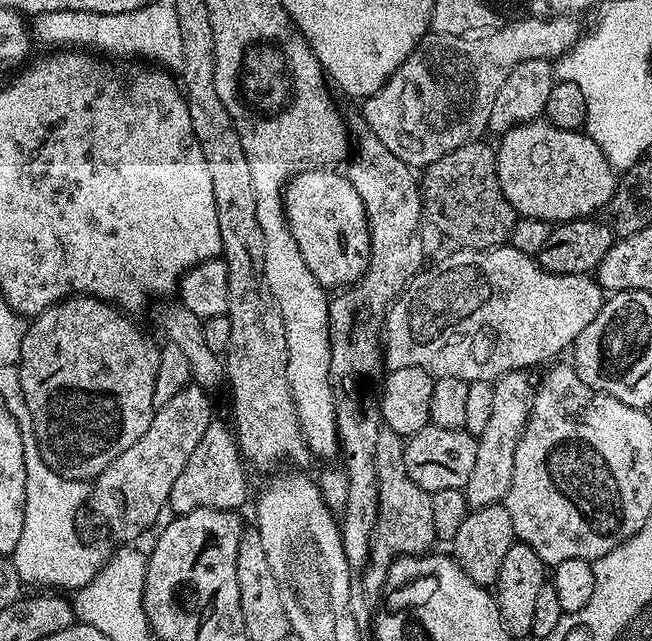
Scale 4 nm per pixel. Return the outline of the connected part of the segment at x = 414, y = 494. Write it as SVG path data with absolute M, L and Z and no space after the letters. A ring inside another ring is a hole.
M381 431L376 451L376 469L380 483L380 508L388 508L382 517L382 536L390 551L400 556L419 556L427 553L431 544L437 543L434 534L434 513L430 507L432 493L422 490L418 482L410 478L404 457L405 437L393 432Z

